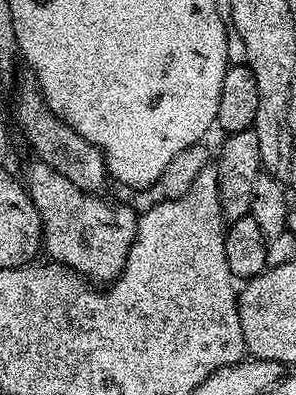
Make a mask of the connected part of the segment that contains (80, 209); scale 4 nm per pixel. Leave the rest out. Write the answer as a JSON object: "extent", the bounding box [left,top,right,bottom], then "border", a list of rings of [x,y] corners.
{"extent":[26,160,137,284],"border":[[[36,160],[33,163],[33,166],[28,170],[26,189],[40,213],[42,228],[44,229],[42,246],[46,254],[48,250],[47,257],[51,261],[69,266],[75,274],[80,274],[93,284],[115,282],[124,272],[124,265],[128,259],[132,241],[136,238],[137,211],[128,204],[111,206],[106,199],[100,198],[104,196],[97,196],[95,193],[70,184],[70,180],[66,180],[66,176],[54,172],[54,168],[50,168],[45,162]]]}

